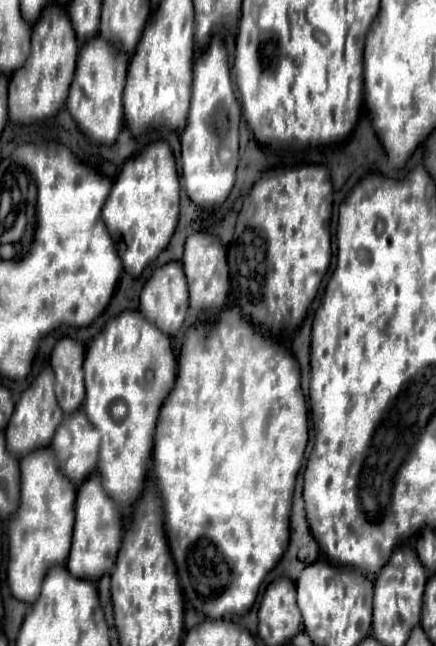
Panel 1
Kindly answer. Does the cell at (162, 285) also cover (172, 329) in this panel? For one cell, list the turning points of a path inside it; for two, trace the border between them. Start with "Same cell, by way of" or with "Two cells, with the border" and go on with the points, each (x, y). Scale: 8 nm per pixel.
Same cell, by way of (170, 329)

